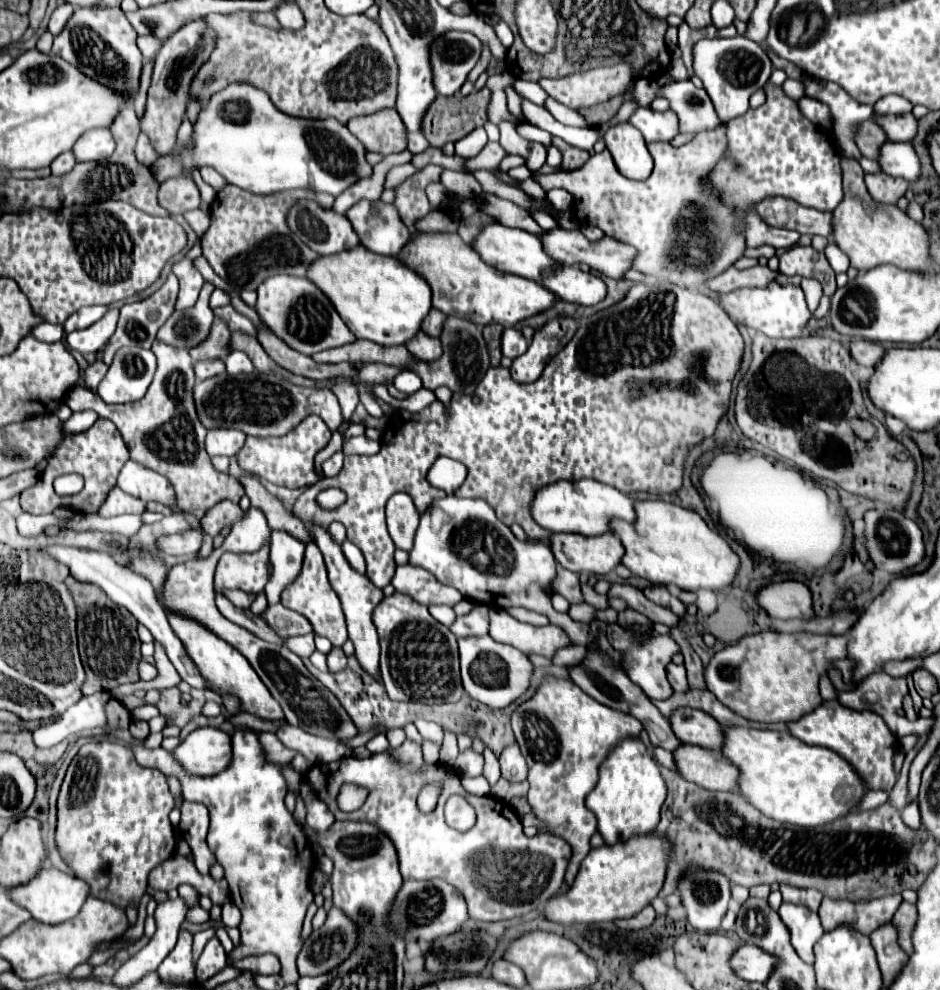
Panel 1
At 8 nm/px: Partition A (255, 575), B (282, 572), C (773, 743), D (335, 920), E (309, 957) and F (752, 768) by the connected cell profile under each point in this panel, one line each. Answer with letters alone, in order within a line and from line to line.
A
B
C F
D E

